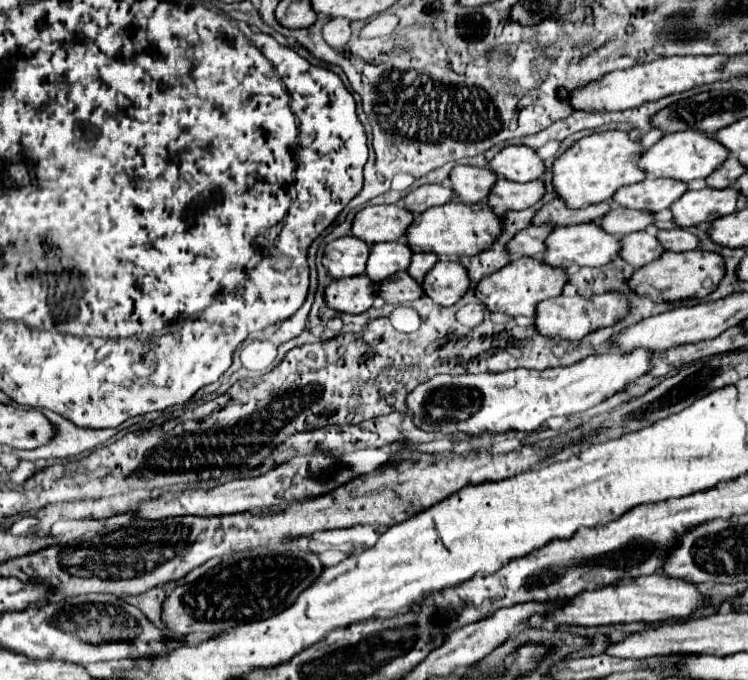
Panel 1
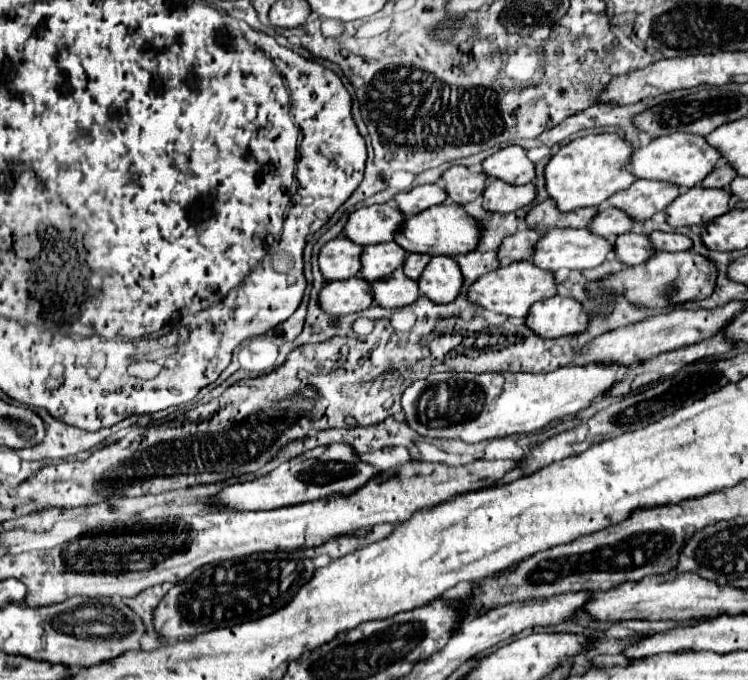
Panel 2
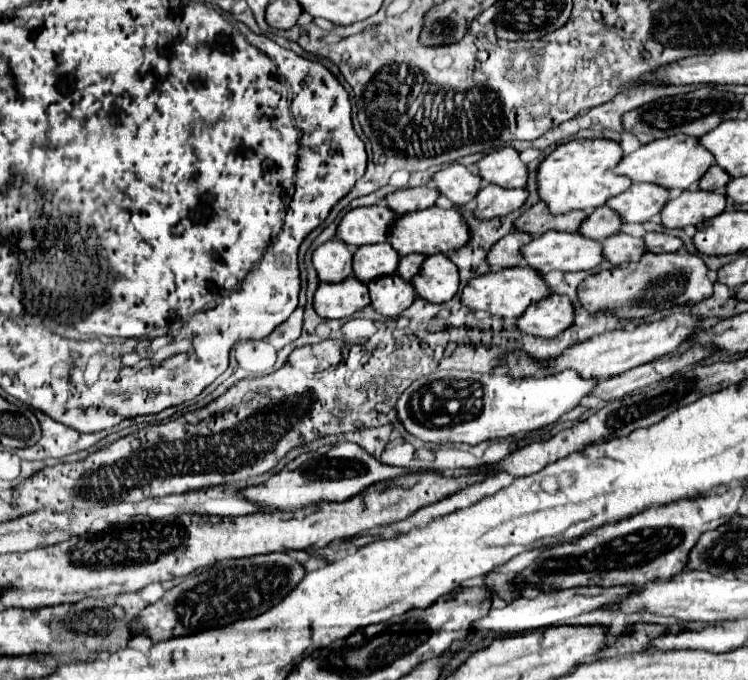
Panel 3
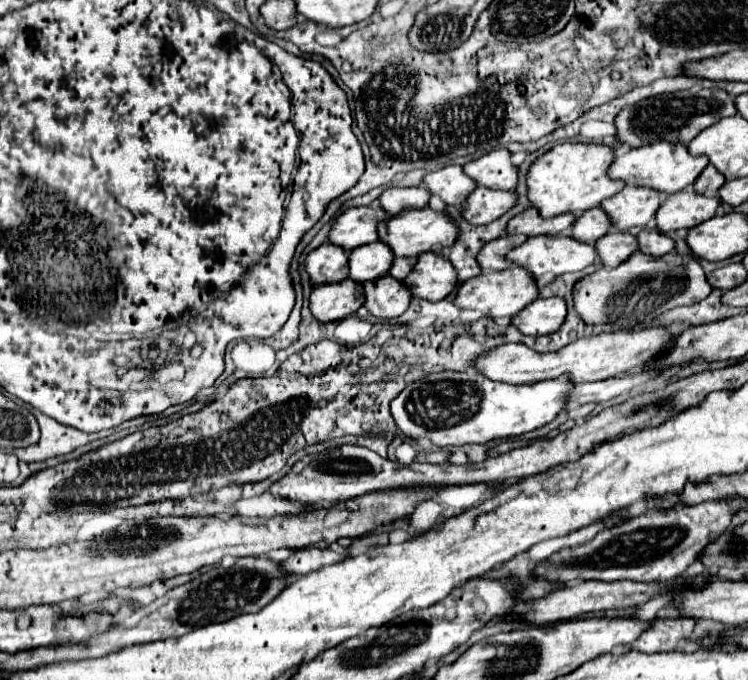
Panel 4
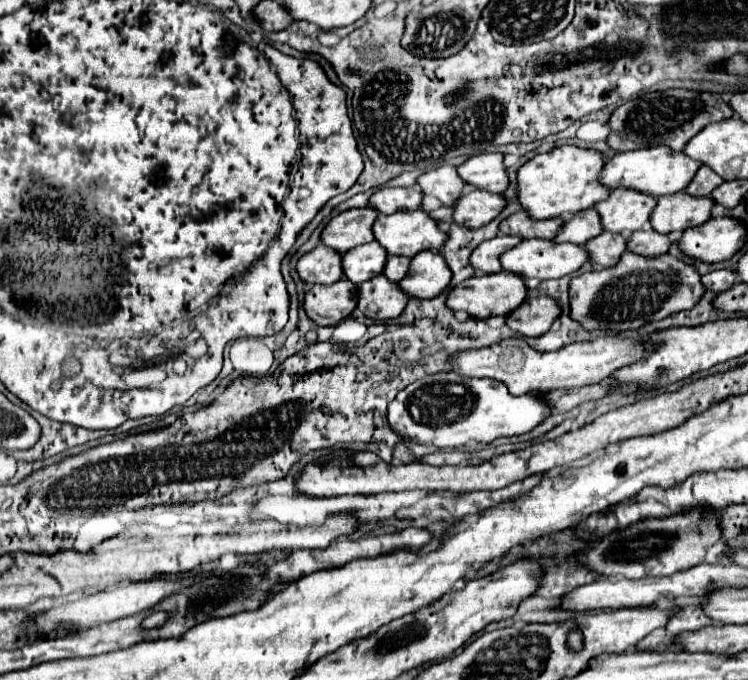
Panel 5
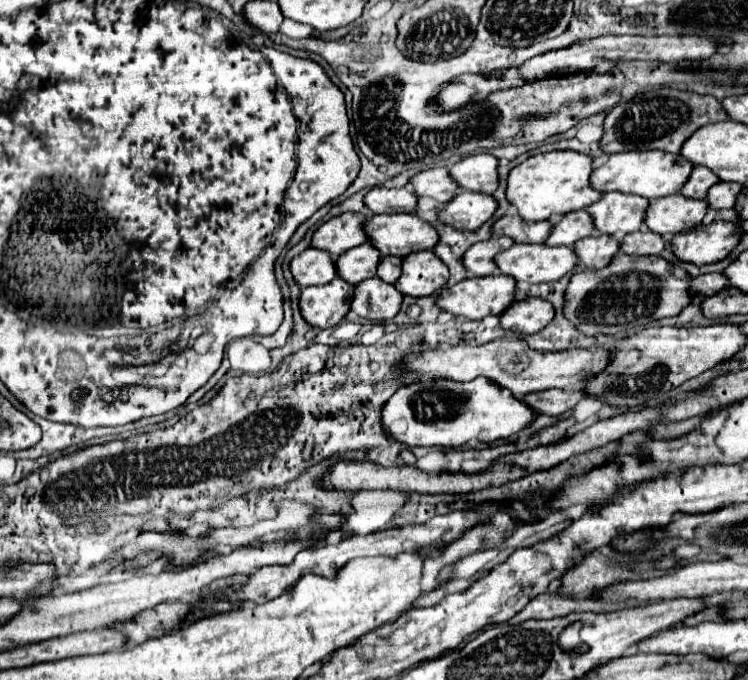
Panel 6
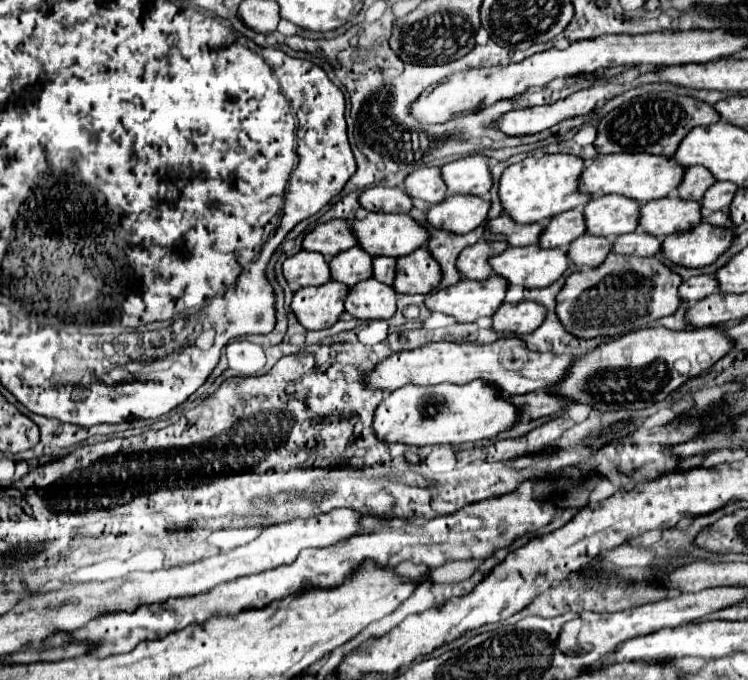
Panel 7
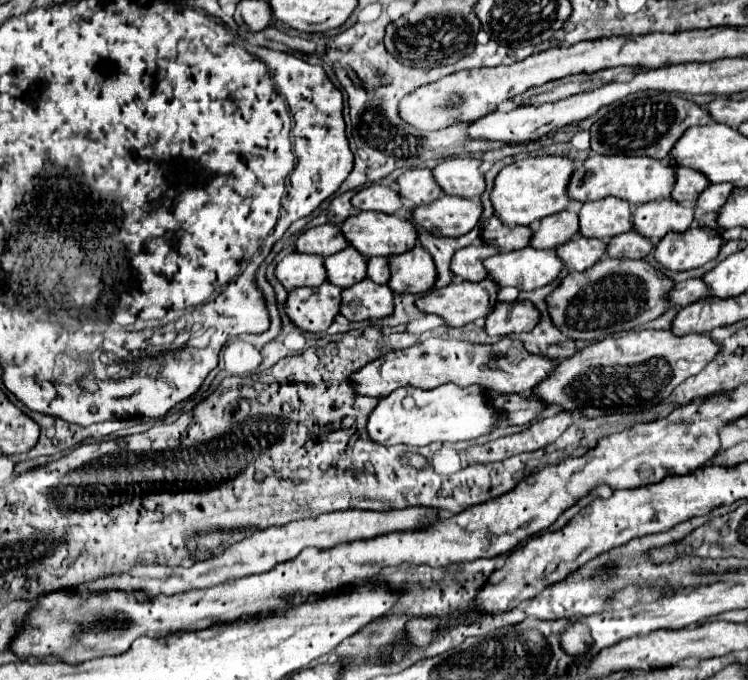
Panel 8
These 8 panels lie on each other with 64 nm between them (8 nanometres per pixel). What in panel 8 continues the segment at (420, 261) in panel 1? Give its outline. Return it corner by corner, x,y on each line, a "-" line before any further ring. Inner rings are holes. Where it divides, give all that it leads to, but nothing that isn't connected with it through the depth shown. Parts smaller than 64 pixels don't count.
382,256
368,258
368,278
378,284
388,284
390,282
388,258
382,258

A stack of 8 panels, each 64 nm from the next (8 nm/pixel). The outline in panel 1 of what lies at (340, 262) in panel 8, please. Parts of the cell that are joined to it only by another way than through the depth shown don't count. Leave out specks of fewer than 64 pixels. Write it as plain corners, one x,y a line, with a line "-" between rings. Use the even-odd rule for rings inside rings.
382,242
374,244
370,260
366,264
366,274
374,282
382,282
396,272
406,272
412,260
412,250
404,242

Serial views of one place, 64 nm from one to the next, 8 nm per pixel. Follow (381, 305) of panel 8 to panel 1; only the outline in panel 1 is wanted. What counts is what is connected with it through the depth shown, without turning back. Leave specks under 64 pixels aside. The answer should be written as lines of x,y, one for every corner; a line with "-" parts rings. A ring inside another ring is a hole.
398,272
390,280
382,282
382,294
380,294
388,304
406,304
414,302
420,296
424,296
424,288
418,280
414,280
408,272

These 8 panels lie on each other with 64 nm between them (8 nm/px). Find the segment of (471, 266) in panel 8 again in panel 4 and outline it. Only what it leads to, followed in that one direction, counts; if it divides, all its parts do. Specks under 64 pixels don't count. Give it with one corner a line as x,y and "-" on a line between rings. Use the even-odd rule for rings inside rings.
504,234
498,240
492,240
482,248
482,252
478,254
478,264
482,266
482,270
488,270
488,272
506,270
512,266
512,262
506,258
506,254
524,242
526,242
526,236
522,236
522,234
520,236

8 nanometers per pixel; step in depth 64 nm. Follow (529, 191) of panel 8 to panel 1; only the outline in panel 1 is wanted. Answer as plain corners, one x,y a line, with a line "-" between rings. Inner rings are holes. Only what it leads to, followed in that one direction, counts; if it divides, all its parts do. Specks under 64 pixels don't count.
608,130
578,140
554,162
554,188
570,208
584,208
610,200
626,184
642,182
646,172
640,168
640,156
646,152
640,140
632,140
622,130

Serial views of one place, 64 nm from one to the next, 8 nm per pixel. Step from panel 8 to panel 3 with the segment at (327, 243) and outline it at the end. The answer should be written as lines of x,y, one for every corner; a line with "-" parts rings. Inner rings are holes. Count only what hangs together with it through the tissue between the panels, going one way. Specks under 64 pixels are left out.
384,202
366,208
354,208
342,218
336,236
348,246
386,242
388,228
394,224
394,220
396,214

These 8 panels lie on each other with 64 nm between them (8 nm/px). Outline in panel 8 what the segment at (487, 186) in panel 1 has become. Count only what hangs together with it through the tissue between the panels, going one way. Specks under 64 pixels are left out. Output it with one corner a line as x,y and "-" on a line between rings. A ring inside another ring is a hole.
414,168
398,178
400,196
416,204
430,204
440,198
442,188
434,180
432,168

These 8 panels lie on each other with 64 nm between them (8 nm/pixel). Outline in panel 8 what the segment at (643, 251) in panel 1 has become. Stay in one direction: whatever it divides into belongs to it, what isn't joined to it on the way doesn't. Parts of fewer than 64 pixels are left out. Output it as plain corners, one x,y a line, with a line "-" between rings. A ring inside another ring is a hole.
574,236
568,244
562,244
556,252
568,270
586,270
604,258
608,244
604,240

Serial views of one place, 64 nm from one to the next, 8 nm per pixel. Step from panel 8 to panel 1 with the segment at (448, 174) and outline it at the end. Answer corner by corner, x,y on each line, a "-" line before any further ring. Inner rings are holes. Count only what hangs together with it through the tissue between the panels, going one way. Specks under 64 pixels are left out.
506,146
496,158
492,158
490,168
502,178
530,182
544,174
544,160
530,146

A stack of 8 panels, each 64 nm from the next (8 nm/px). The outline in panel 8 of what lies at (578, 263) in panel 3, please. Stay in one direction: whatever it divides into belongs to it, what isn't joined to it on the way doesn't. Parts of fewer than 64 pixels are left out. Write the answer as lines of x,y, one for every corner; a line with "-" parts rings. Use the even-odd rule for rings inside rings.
532,246
490,256
484,264
498,286
518,286
520,290
542,288
556,280
564,268
554,250
536,250

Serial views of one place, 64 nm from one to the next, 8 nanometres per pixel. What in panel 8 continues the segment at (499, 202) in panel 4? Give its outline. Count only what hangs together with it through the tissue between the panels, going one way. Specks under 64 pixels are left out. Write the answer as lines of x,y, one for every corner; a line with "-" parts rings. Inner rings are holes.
442,194
442,198
432,204
418,206
414,210
414,220
434,234
462,236
480,222
482,212
484,206
480,200

